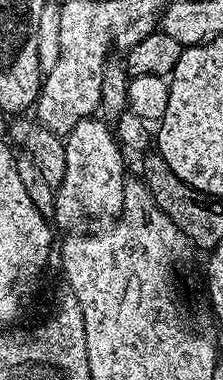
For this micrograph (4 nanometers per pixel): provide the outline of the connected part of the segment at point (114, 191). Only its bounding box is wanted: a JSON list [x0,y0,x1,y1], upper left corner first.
[54,117,124,233]

